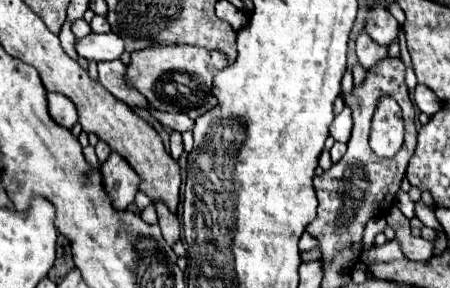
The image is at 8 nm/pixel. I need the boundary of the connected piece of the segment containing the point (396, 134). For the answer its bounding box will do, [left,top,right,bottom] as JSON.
[370,96,404,158]

